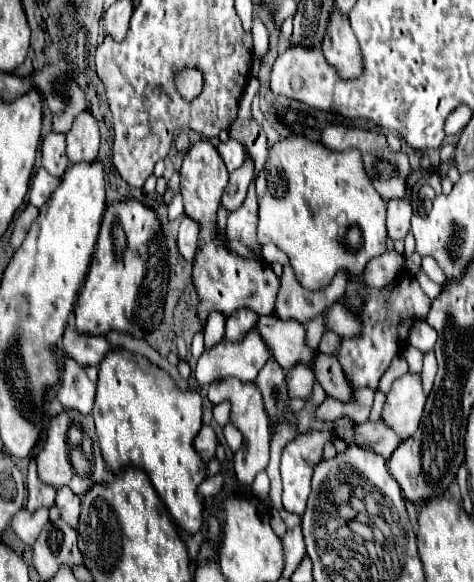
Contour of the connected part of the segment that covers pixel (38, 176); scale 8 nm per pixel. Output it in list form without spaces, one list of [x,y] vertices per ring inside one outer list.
[[[38,169],[34,173],[32,187],[30,187],[30,203],[36,207],[42,207],[48,201],[48,197],[58,189],[58,185],[60,185],[60,179],[48,175],[44,169]]]

